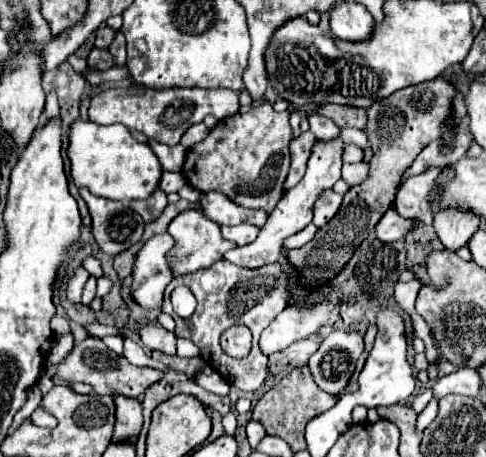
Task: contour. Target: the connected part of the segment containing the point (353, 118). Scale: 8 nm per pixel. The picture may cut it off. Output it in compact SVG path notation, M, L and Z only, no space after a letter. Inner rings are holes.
M322 106L318 108L318 114L324 114L328 118L332 118L340 128L358 128L364 130L366 128L366 110L364 108L346 108L346 106Z

